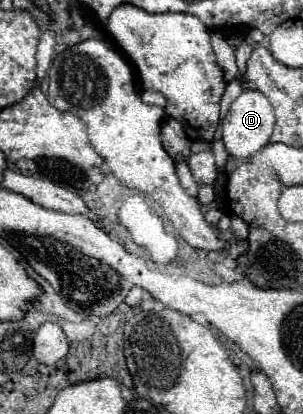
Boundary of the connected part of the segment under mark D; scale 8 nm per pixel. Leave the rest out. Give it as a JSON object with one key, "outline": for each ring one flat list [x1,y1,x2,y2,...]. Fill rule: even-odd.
{"outline":[[242,90,242,94,232,102,228,116,222,122,222,140,226,144,228,154,236,158,248,158,270,142,272,128,274,128,274,110,268,98,258,90]]}

